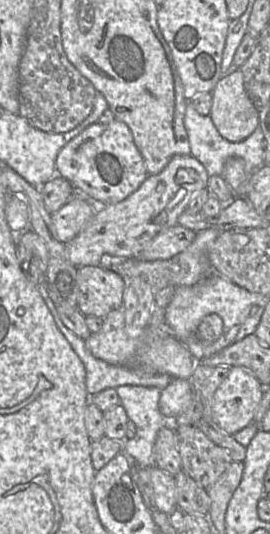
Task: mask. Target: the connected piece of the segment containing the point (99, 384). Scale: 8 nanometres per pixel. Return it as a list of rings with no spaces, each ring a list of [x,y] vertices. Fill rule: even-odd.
[[[59,314],[53,318],[84,364],[86,389],[90,397],[106,388],[116,389],[122,385],[151,386],[162,390],[173,379],[168,374],[145,371],[136,366],[112,365],[95,358],[87,348],[85,341],[63,324]]]

